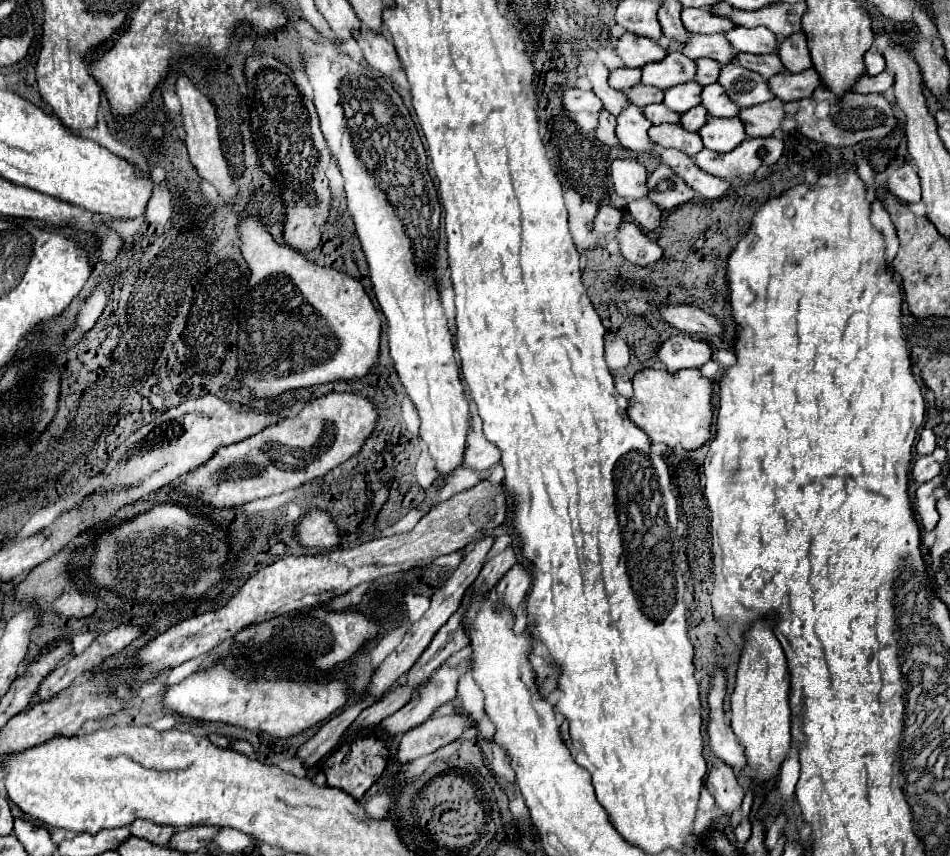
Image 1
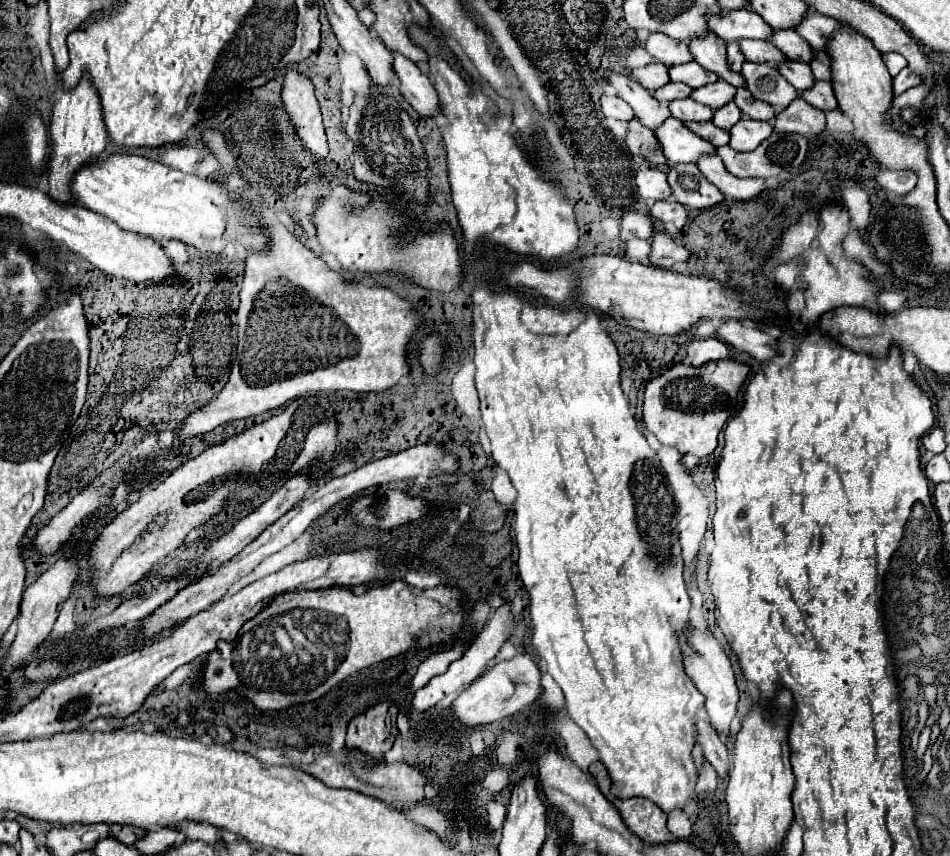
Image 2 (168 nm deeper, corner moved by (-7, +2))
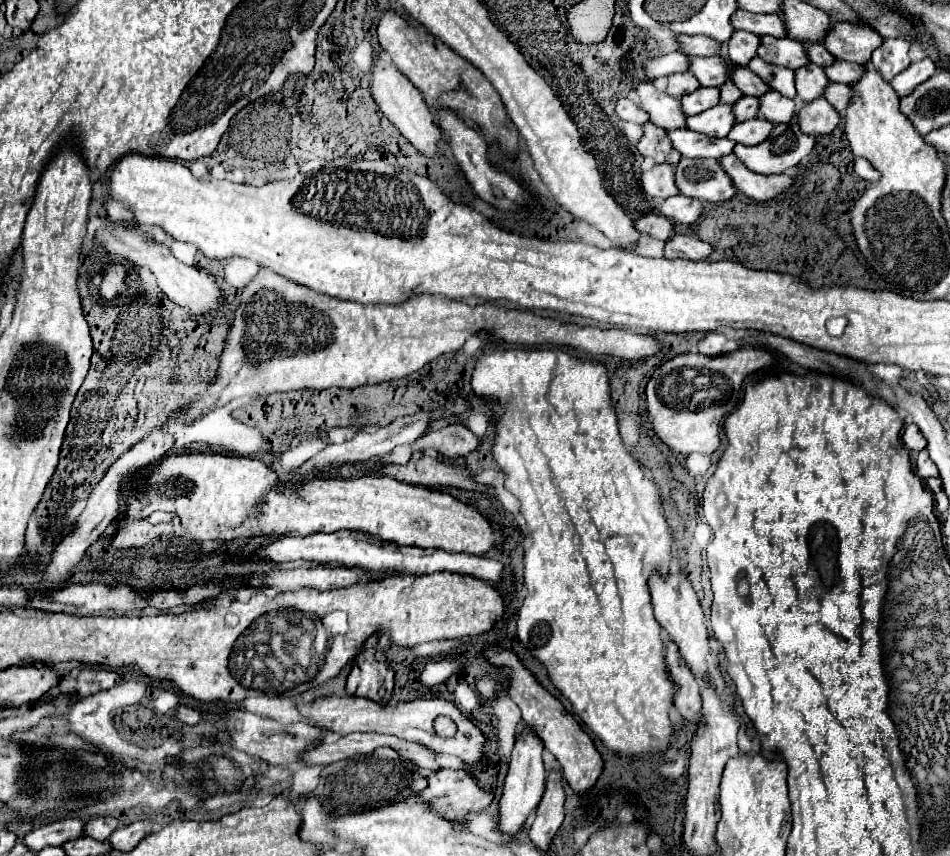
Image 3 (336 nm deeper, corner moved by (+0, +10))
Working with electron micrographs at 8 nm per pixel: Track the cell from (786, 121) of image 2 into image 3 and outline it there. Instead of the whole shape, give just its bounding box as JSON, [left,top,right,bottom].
[796,97,840,135]

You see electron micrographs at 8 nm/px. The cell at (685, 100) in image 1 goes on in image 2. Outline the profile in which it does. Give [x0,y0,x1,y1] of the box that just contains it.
[691,79,737,109]

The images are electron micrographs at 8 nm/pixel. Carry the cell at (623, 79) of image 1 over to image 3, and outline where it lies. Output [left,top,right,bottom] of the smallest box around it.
[644,51,688,81]

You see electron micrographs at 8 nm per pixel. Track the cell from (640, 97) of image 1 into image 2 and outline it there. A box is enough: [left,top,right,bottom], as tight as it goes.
[653,83,693,103]

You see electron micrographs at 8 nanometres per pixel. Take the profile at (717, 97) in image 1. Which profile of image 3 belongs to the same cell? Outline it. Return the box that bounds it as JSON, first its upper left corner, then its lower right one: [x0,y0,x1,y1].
[760,91,796,123]

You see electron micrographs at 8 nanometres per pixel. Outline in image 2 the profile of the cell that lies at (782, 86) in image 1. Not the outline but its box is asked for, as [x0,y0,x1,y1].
[801,81,837,111]

